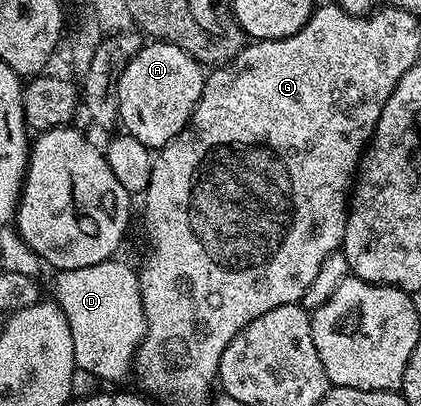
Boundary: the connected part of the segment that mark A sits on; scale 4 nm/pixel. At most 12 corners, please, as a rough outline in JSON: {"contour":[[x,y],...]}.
{"contour":[[148,41],[119,81],[119,122],[148,148],[191,122],[204,67]]}

